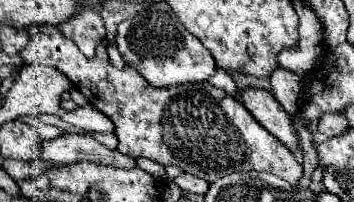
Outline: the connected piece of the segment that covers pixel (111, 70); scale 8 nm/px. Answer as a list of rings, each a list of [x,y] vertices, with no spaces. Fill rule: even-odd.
[[[33,25],[27,29],[29,33],[29,45],[21,53],[21,57],[27,63],[41,63],[53,69],[59,69],[65,73],[71,83],[87,97],[89,91],[89,103],[97,107],[101,113],[105,113],[115,123],[115,135],[119,139],[119,151],[131,157],[147,157],[151,161],[157,161],[163,167],[177,165],[185,173],[191,173],[199,179],[205,179],[207,183],[217,181],[219,177],[225,177],[235,171],[267,171],[281,179],[285,179],[291,185],[297,185],[297,181],[303,177],[303,167],[295,161],[293,153],[279,143],[277,137],[269,135],[255,119],[253,115],[243,107],[239,99],[233,95],[209,85],[209,83],[185,83],[185,85],[173,85],[173,87],[153,87],[139,75],[133,67],[125,67],[123,71],[109,65],[107,49],[99,47],[97,55],[93,59],[87,59],[79,47],[61,35],[57,27],[47,25]]]

